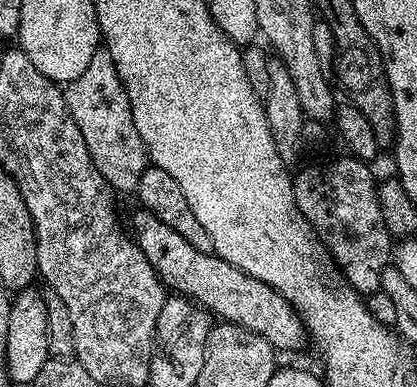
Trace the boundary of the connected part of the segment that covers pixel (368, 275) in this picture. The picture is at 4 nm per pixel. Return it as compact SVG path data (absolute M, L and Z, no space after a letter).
M342 154L339 160L314 164L293 177L294 197L315 236L338 266L342 277L360 294L371 294L382 286L382 272L392 260L392 237L385 228L377 198L378 184L365 160Z

